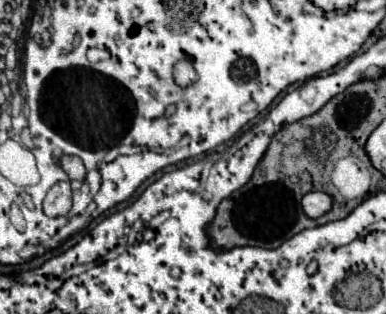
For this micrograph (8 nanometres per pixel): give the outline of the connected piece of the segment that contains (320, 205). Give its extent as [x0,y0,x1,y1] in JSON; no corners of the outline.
[302,193,332,219]

